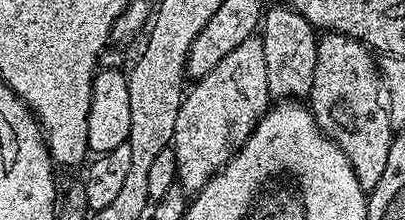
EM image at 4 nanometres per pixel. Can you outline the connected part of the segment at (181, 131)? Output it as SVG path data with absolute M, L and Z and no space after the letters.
M257 35L249 36L232 54L227 54L207 76L197 77L194 89L182 98L180 114L176 114L176 130L172 145L176 154L176 183L187 194L196 194L226 164L242 144L254 133L258 120L272 104L268 86L268 62L264 62L264 46Z

